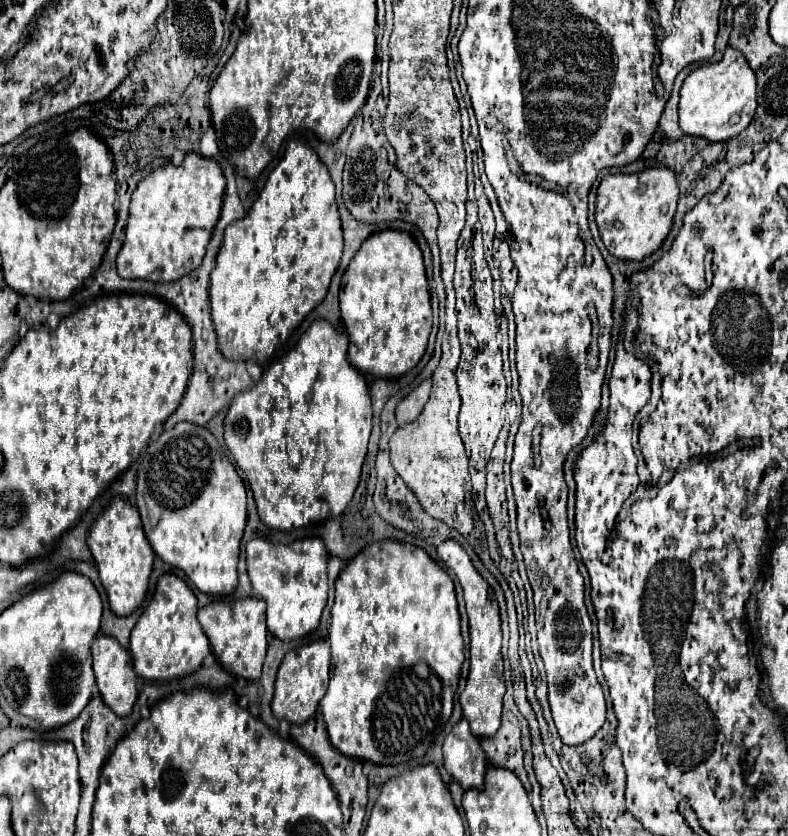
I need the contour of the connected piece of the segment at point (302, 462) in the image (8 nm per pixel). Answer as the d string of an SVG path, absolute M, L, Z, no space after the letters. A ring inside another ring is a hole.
M317 319L301 335L295 349L271 361L263 377L251 389L237 393L229 405L223 423L225 445L249 481L259 519L273 529L295 531L339 517L353 499L367 455L373 409L367 381L349 363L347 349L349 337L335 331L329 321Z

